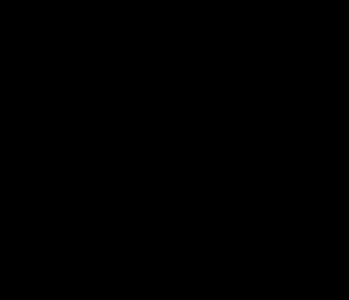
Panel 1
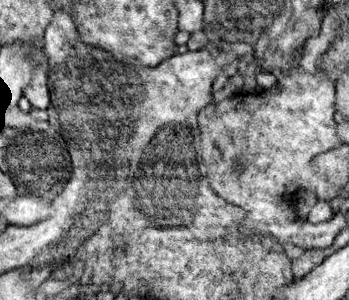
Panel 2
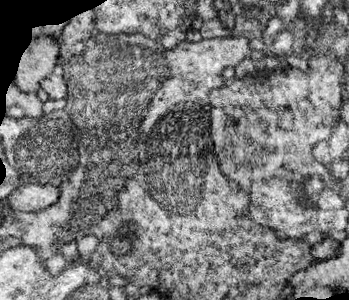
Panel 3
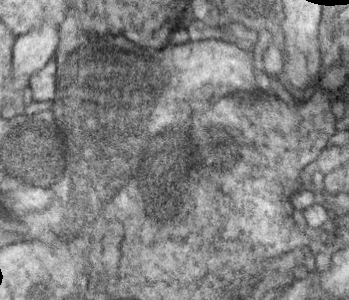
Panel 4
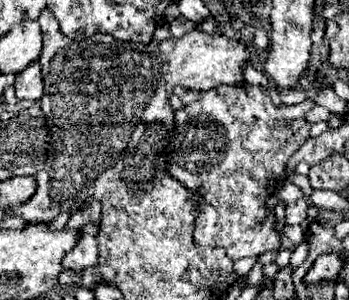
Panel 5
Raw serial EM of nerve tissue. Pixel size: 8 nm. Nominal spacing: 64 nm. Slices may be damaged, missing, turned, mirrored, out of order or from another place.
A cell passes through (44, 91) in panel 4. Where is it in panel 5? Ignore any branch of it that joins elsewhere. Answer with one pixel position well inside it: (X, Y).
(29, 86)

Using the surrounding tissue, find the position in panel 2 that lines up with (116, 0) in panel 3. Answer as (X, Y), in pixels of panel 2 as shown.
(91, 14)

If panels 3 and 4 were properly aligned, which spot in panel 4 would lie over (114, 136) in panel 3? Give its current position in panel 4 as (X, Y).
(104, 149)

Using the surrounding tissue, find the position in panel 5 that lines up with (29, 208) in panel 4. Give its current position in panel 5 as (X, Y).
(4, 196)

